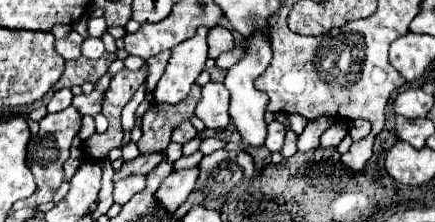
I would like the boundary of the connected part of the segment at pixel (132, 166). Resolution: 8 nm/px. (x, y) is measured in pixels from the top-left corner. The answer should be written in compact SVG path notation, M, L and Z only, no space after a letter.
M153 153L153 155L139 155L137 159L131 159L131 161L125 161L121 171L117 171L113 175L113 181L119 181L123 177L129 177L133 173L139 173L139 175L147 175L149 171L153 171L153 167L157 167L157 163L161 163L163 159L163 153Z

